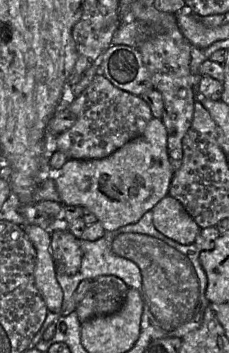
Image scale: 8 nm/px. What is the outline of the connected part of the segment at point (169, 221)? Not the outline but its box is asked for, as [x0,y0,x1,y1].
[152,194,201,245]

